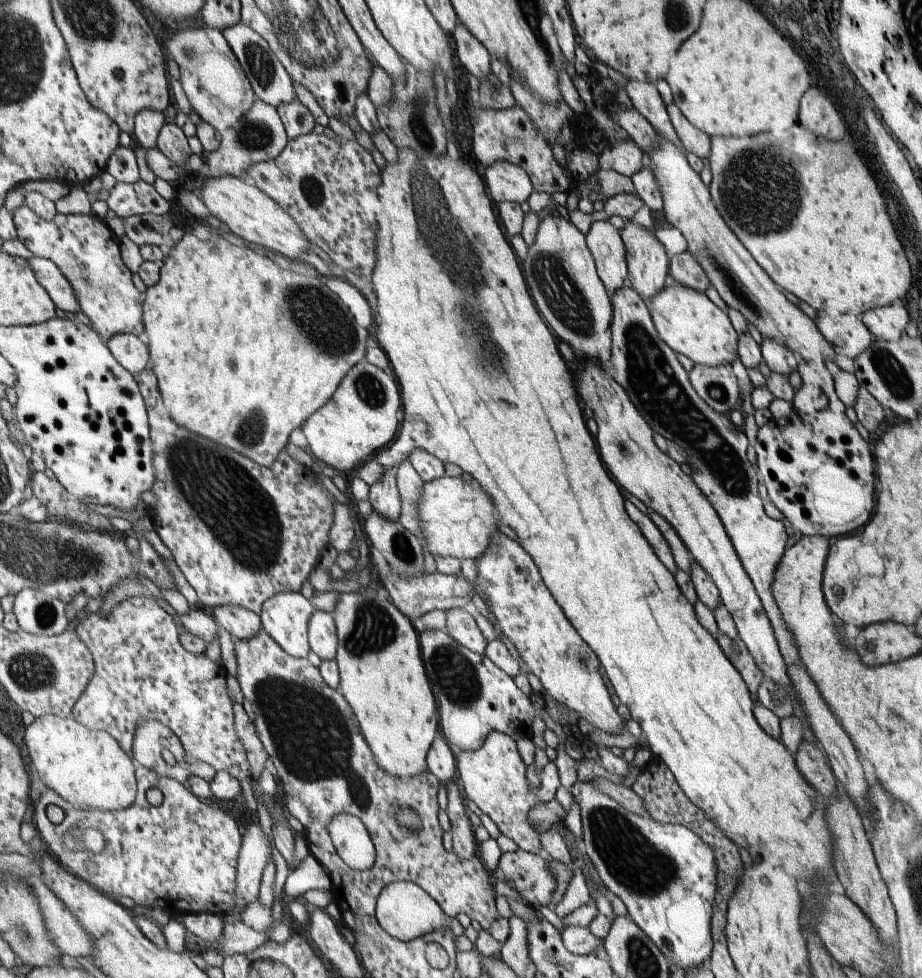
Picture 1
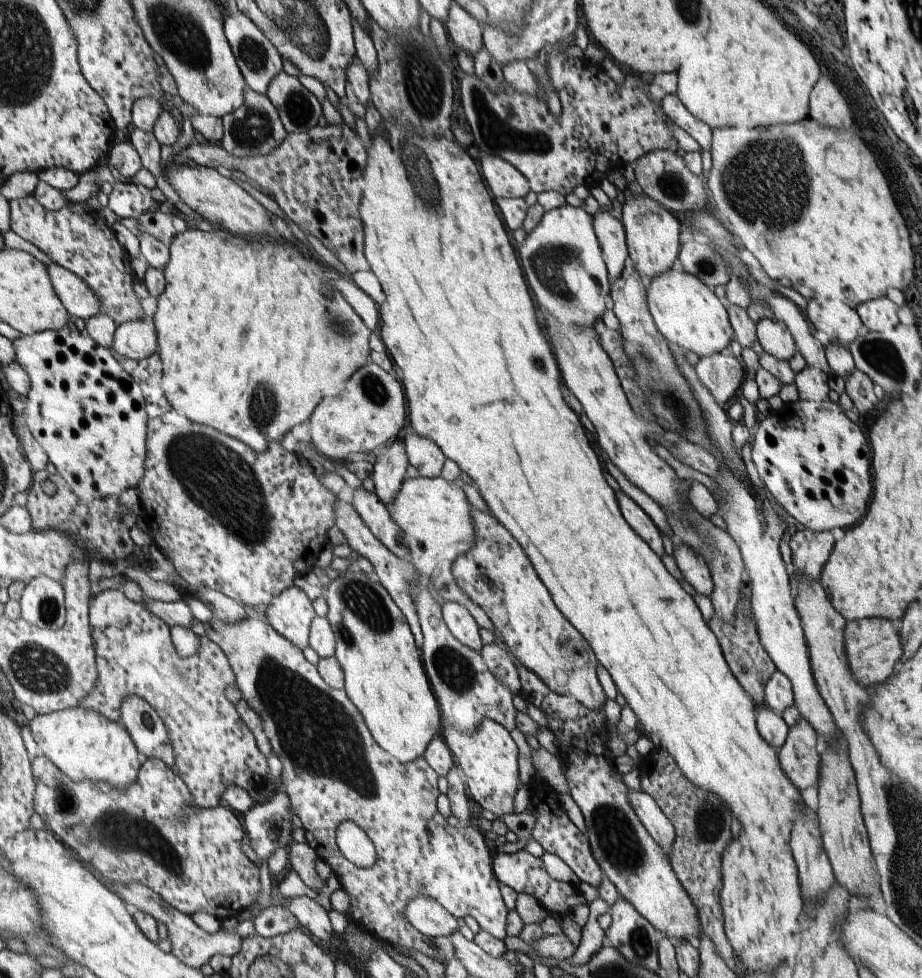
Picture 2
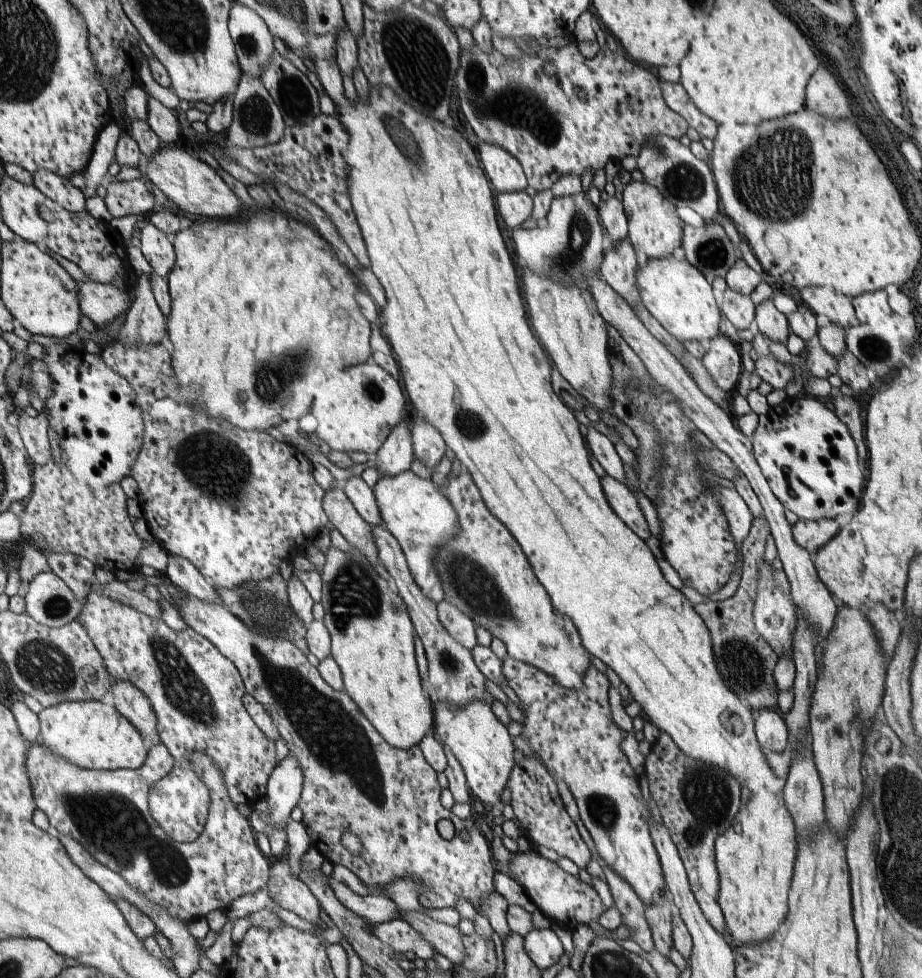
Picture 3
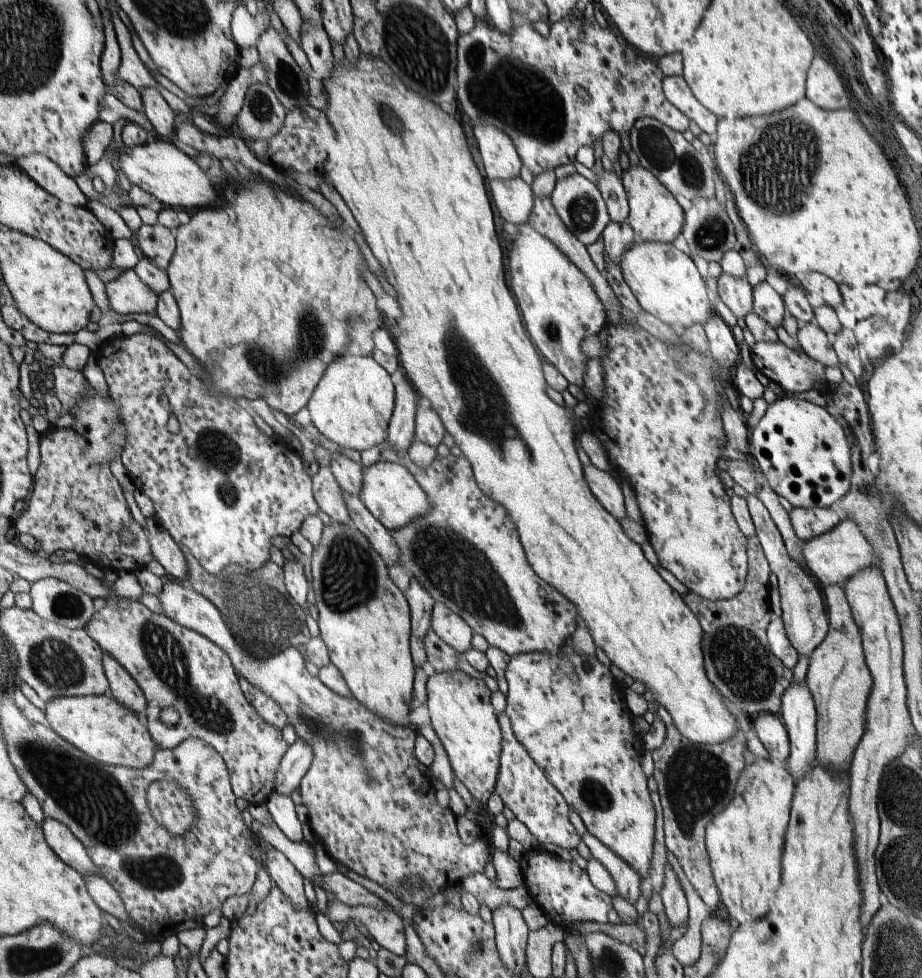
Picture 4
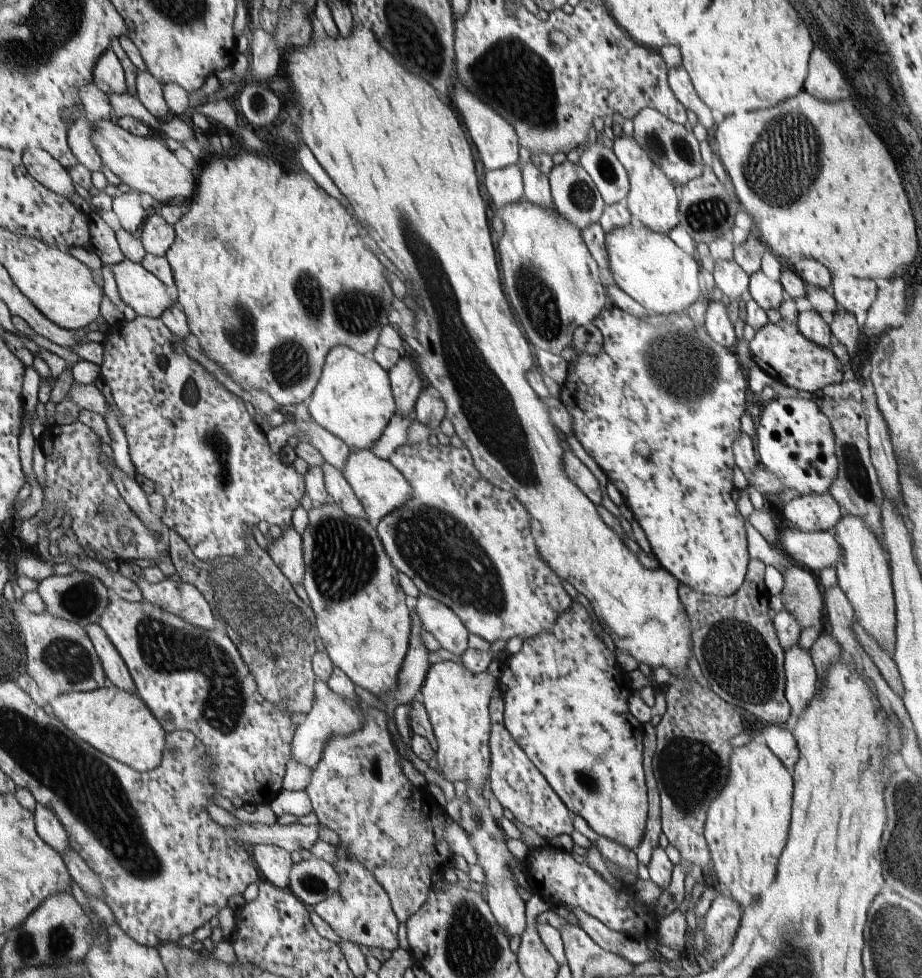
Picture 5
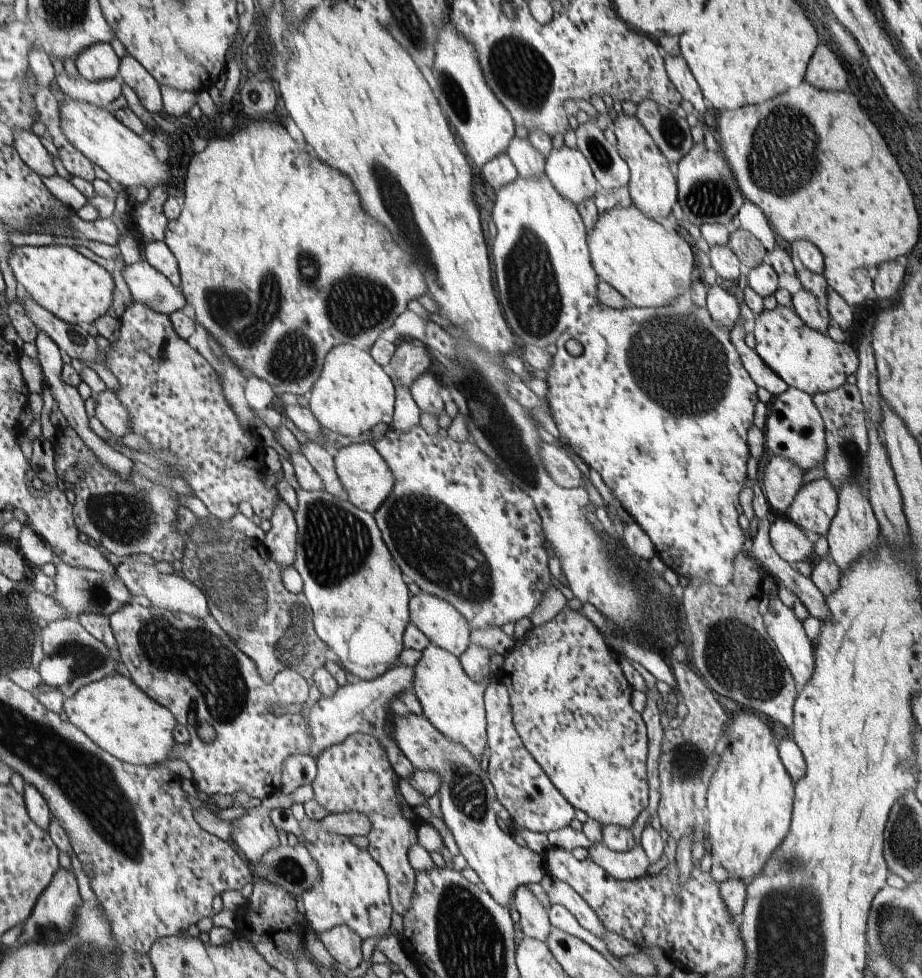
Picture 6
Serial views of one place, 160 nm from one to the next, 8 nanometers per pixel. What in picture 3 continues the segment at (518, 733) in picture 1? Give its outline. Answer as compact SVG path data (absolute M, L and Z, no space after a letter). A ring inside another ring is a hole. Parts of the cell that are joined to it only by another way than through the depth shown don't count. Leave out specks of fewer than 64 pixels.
M381 526L372 528L374 542L378 546L379 562L386 567L386 570L394 579L398 588L398 594L404 600L405 608L413 623L415 633L420 636L424 651L427 657L429 675L428 679L440 702L450 702L454 706L466 706L470 702L486 702L492 708L494 698L486 689L486 676L478 670L478 666L472 658L472 652L465 648L450 636L450 632L442 626L438 617L437 603L430 600L430 596L420 590L420 586L414 582L414 576L410 572L402 548L392 534Z

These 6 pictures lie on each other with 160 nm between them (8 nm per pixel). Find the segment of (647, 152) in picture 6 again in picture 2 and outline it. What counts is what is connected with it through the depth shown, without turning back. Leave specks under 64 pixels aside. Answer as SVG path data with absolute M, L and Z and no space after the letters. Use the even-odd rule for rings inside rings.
M625 193L622 222L625 226L625 239L629 258L638 271L646 288L651 278L672 268L680 252L680 221L665 206L653 198L634 193Z

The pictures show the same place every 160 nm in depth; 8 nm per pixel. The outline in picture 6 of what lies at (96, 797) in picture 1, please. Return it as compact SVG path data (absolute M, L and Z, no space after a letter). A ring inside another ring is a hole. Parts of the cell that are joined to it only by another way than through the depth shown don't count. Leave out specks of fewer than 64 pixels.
M122 673L82 686L77 693L65 697L63 709L70 723L121 762L136 766L163 763L177 743L175 733L178 723L173 712L154 702Z

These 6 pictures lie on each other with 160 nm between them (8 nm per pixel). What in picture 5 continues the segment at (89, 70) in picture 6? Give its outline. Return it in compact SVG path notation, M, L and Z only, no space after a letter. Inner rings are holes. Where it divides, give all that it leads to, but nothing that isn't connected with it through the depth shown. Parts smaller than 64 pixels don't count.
M110 48L97 61L94 68L93 83L107 95L112 93L126 93L126 80L124 69L116 57L114 50Z

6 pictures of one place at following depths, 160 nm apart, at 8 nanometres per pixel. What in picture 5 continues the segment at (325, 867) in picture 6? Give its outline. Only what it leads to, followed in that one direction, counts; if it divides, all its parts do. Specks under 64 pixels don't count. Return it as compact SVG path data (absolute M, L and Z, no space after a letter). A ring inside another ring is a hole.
M342 847L337 848L336 872L340 877L339 892L312 906L342 939L358 944L367 952L371 949L393 951L398 947L399 920L384 887L374 875L355 857Z

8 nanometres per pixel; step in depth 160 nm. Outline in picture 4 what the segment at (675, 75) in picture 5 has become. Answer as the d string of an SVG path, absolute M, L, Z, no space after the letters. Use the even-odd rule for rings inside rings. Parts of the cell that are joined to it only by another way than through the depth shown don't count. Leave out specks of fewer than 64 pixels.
M682 75L665 77L662 80L662 90L666 100L688 120L694 121L702 132L710 136L716 134L717 117L694 98Z

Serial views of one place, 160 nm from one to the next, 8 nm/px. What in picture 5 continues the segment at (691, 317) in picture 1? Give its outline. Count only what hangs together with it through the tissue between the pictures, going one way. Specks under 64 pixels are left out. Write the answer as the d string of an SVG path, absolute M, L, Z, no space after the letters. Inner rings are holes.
M636 217L626 226L617 226L611 233L605 233L607 261L614 282L640 304L649 314L664 317L670 313L682 313L696 300L700 300L698 264L693 256L678 247L667 234L657 233L644 226Z

